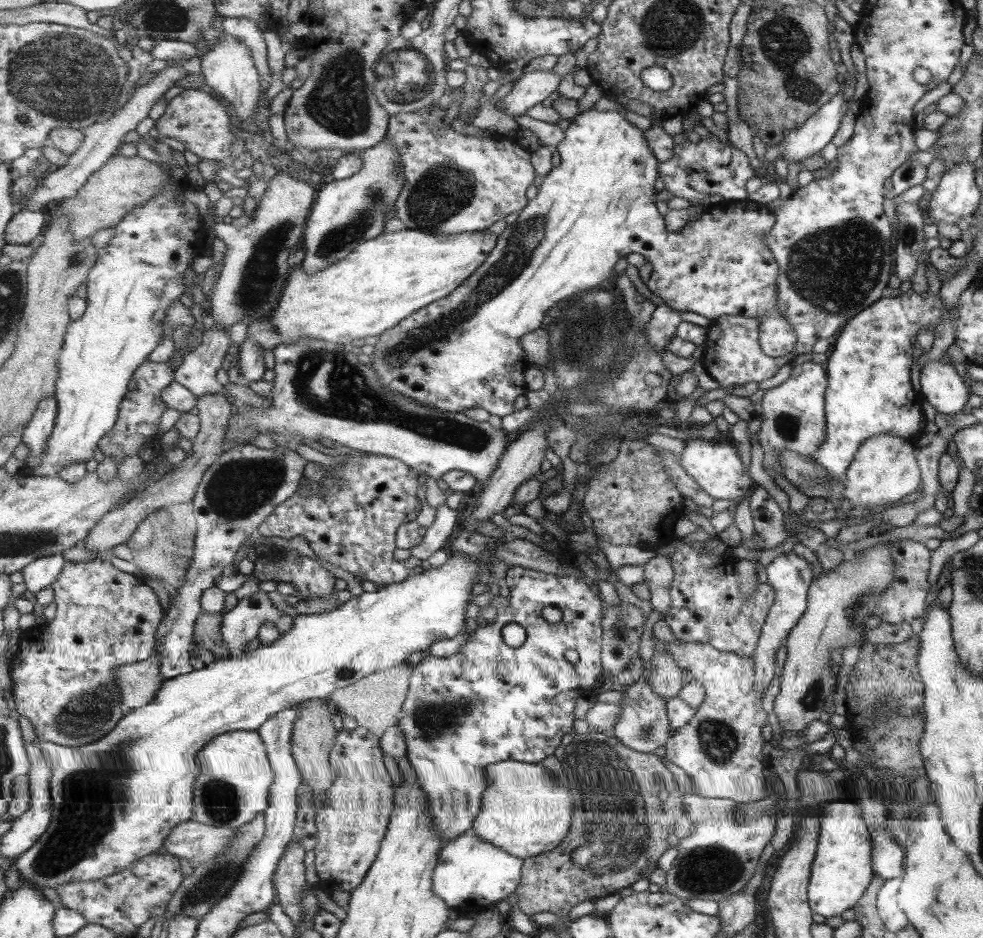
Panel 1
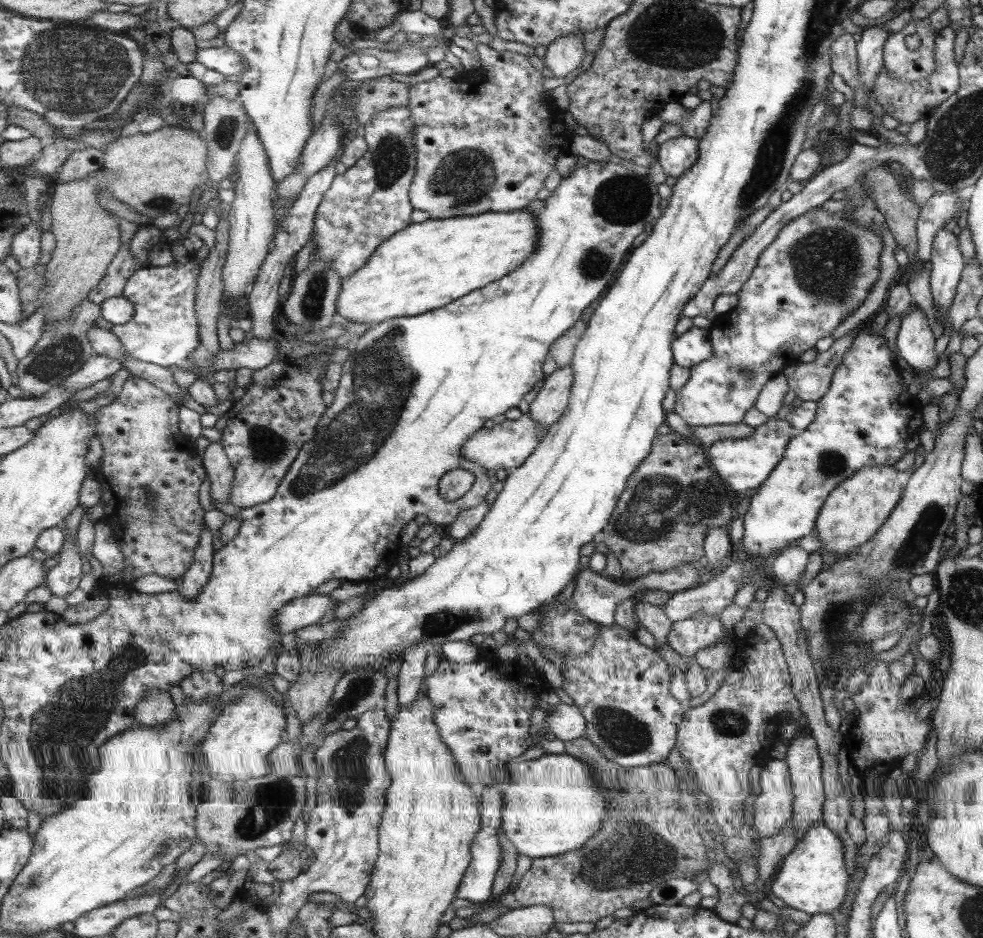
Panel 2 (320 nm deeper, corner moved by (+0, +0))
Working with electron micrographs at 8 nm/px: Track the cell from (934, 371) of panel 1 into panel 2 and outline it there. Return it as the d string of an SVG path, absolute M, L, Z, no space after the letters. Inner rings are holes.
M914 307L900 319L899 328L896 335L896 347L899 356L905 360L905 364L914 370L932 369L937 363L937 353L933 350L935 338L933 332L927 325L927 319L921 309Z

